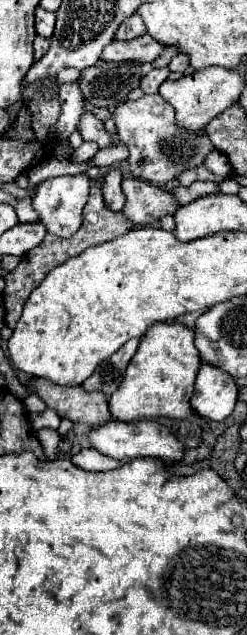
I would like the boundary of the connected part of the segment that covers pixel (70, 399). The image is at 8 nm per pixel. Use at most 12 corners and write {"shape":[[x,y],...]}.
{"shape":[[33,379],[61,419],[91,427],[113,419],[107,397],[81,385]]}

